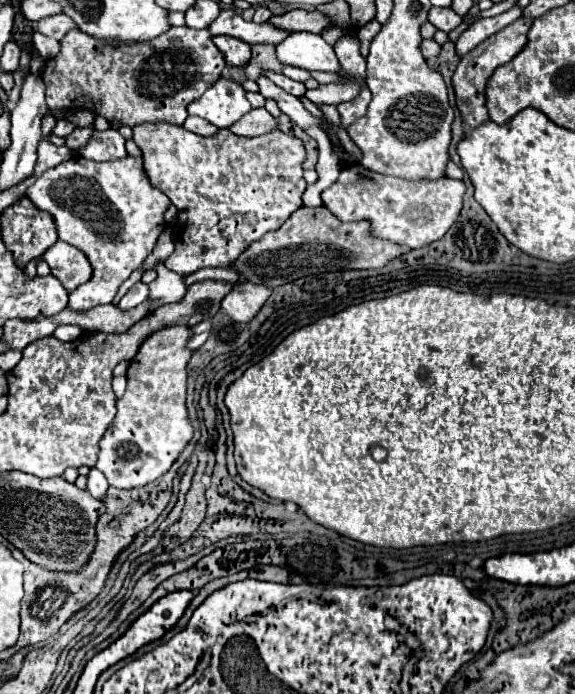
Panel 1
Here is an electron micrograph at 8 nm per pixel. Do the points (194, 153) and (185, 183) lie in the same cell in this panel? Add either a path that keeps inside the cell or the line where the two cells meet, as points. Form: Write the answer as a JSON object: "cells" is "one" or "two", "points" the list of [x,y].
{"cells":"one","points":[[186,166]]}

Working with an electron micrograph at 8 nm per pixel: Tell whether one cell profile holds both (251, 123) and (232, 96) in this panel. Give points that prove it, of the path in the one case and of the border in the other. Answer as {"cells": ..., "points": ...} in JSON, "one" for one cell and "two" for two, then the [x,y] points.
{"cells":"two","points":[[229,128],[232,124],[235,124],[238,120],[240,120],[242,116],[245,116],[248,112],[250,112],[250,110],[253,109]]}

